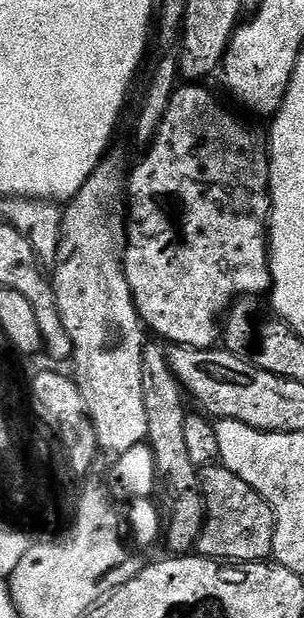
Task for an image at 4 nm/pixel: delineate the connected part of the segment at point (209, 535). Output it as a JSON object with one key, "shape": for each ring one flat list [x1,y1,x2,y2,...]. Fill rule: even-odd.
{"shape":[[219,463,203,466,199,475,205,519,198,542,199,556,211,557,221,563,269,560,272,557,275,516,266,499,244,483,234,471]]}

